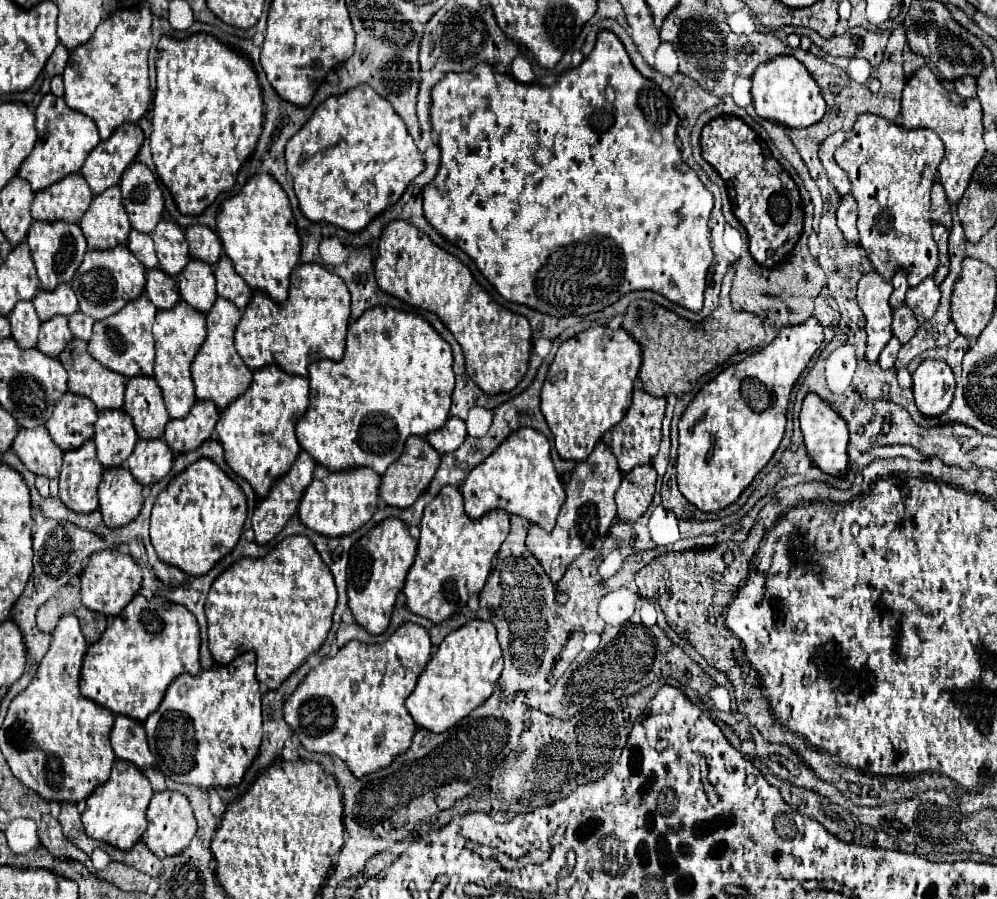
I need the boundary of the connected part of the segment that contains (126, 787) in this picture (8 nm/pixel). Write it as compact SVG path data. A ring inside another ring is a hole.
M115 760L113 768L111 768L109 782L99 786L87 798L87 808L83 812L85 834L93 840L105 842L119 850L133 848L133 844L137 840L141 840L141 836L147 828L145 810L151 802L151 796L153 796L153 790L151 790L149 780L145 780L145 774L125 760Z

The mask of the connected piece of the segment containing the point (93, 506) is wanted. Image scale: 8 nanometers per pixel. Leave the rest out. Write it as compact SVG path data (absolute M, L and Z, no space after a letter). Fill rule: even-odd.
M87 440L73 452L65 452L59 476L61 502L79 514L95 512L99 508L97 486L101 482L101 474L103 466L95 456L93 440Z

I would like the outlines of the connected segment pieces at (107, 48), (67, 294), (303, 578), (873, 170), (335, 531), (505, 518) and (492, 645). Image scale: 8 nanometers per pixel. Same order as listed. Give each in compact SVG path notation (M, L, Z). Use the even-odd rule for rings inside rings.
M145 2L139 10L119 10L111 14L107 20L103 20L95 36L87 42L71 50L69 64L63 72L65 82L65 102L69 108L89 116L101 134L101 140L107 140L117 126L123 122L139 122L141 116L149 110L151 104L151 90L149 90L149 78L147 78L147 54L151 48L151 10Z
M61 284L57 290L53 292L47 292L47 290L39 290L37 296L33 298L33 304L35 304L35 310L39 314L39 318L45 322L45 320L51 320L53 316L71 316L73 312L79 310L77 306L77 298L71 290L69 284Z
M289 536L265 558L243 558L213 582L205 602L209 650L221 666L233 662L241 652L253 650L257 654L257 680L267 690L277 690L307 660L307 656L317 652L327 640L335 602L337 590L333 574L323 564L313 544L305 536Z
M861 114L845 144L835 152L837 164L851 178L851 194L859 204L859 246L865 248L873 268L885 280L891 280L897 268L905 268L909 286L915 286L923 278L933 276L937 268L929 194L943 152L941 138L931 130L905 130L875 114Z
M323 466L315 468L313 482L305 490L299 504L299 520L317 534L323 536L347 536L359 530L377 510L381 476L371 468L351 468L343 472L331 472Z
M443 486L437 498L427 504L419 528L417 556L407 574L403 594L407 598L407 608L413 614L419 614L433 624L441 624L467 604L467 582L473 584L473 594L479 594L485 586L493 558L509 534L509 514L505 510L493 510L481 520L471 520L463 512L459 488Z
M469 620L465 626L449 632L441 642L431 662L425 666L425 672L419 676L415 692L407 698L407 710L417 726L445 732L491 696L501 670L503 654L493 624L485 620Z

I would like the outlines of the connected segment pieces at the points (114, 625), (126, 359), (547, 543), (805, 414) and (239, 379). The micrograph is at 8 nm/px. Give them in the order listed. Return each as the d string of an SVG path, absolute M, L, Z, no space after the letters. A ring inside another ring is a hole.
M137 594L117 618L107 626L101 640L91 644L85 660L83 660L83 672L81 672L81 694L85 698L93 700L95 704L101 704L109 708L113 714L129 716L137 722L145 722L149 714L153 714L163 696L167 686L179 676L179 674L197 674L201 670L199 666L199 626L193 614L187 612L187 608L181 608L179 604L169 604L169 600L161 596L149 596Z
M141 294L137 300L125 304L125 308L119 314L109 316L101 322L95 322L93 336L89 340L89 354L105 368L117 374L123 374L125 378L153 376L155 350L153 350L151 326L155 320L155 312L157 308L153 308L151 300L145 294Z
M599 442L595 446L595 450L591 452L591 456L583 462L579 462L575 466L575 470L571 472L571 480L565 486L567 492L567 500L559 512L557 524L553 532L545 532L539 526L531 526L529 534L527 534L527 548L531 550L531 554L541 562L543 570L547 572L547 576L551 578L553 584L559 584L559 580L563 578L567 566L587 548L591 548L595 544L597 538L603 538L609 530L609 526L615 522L617 510L615 510L615 492L621 484L621 472L617 468L617 460L613 456L613 452Z
M807 394L805 400L803 400L801 430L803 430L807 454L811 456L813 464L817 468L821 468L825 474L831 474L831 476L837 476L837 478L845 478L845 474L847 474L847 462L849 462L849 458L847 458L847 440L849 440L847 424L817 394Z
M217 298L217 302L207 314L207 338L191 366L197 400L211 400L219 410L225 410L233 400L237 400L237 396L241 396L241 392L249 388L253 378L253 372L243 364L243 360L239 358L233 346L233 332L239 320L241 320L241 310L233 306L233 302L225 298Z

